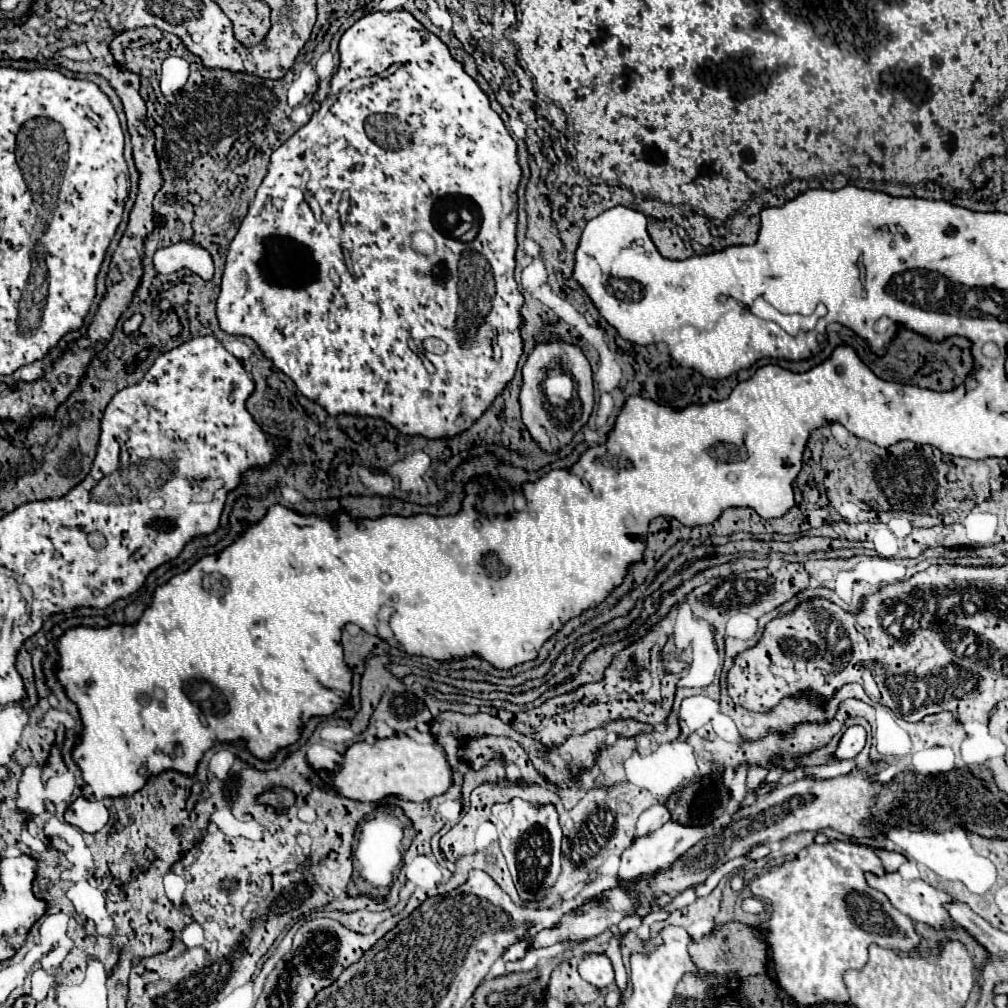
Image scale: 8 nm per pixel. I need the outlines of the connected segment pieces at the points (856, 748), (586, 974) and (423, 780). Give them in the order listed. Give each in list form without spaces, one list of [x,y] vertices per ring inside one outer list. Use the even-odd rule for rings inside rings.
[[[849,726],[841,738],[841,744],[839,744],[835,756],[841,762],[847,762],[847,760],[855,758],[863,746],[865,746],[865,730],[861,726]]]
[[[589,954],[579,964],[579,974],[595,988],[607,988],[613,984],[613,964],[605,954]]]
[[[405,734],[377,740],[373,746],[367,742],[353,744],[347,748],[343,758],[341,772],[333,772],[331,782],[337,786],[337,794],[351,800],[377,804],[389,796],[397,796],[405,802],[427,802],[445,794],[451,786],[451,770],[445,754],[435,746],[417,744]]]

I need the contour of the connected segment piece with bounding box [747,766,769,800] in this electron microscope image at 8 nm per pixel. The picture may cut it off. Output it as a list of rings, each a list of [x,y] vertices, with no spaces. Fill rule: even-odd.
[[[753,766],[749,768],[749,774],[747,774],[747,792],[749,792],[749,800],[755,800],[755,794],[759,790],[759,784],[765,780],[767,776],[767,768],[761,768],[761,766]]]

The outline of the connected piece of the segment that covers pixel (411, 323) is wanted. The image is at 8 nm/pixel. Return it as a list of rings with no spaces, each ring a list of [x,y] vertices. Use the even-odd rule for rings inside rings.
[[[371,12],[363,16],[341,36],[339,54],[341,64],[331,78],[331,92],[327,100],[321,102],[319,112],[315,112],[303,128],[299,128],[271,154],[267,176],[263,178],[255,200],[249,204],[249,214],[241,222],[241,228],[229,246],[221,292],[217,298],[219,326],[227,334],[253,338],[263,354],[295,382],[301,394],[323,406],[331,416],[373,416],[383,418],[405,436],[425,436],[429,440],[455,438],[457,434],[469,430],[513,380],[517,362],[523,354],[521,306],[525,300],[513,276],[517,248],[517,186],[521,180],[517,144],[499,114],[491,108],[489,96],[463,70],[463,64],[457,62],[449,48],[409,12]],[[419,230],[433,236],[437,244],[435,254],[425,256],[411,248],[411,234]],[[425,338],[439,338],[447,344],[445,354],[431,356],[431,364],[435,366],[433,376],[427,374],[417,350],[423,350],[421,342]]]

